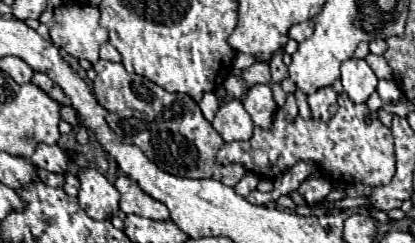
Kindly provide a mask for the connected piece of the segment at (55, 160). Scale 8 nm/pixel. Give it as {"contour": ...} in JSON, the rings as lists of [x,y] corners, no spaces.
{"contour":[[[38,144],[36,152],[32,154],[30,160],[34,162],[34,166],[38,166],[42,170],[56,172],[56,174],[64,174],[68,170],[68,156],[56,144],[52,144],[52,146]]]}

